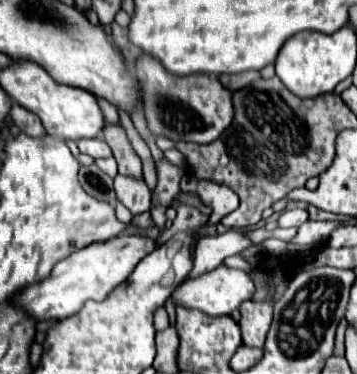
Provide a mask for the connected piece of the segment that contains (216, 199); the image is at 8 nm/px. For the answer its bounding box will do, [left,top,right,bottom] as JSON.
[180,175,238,225]

